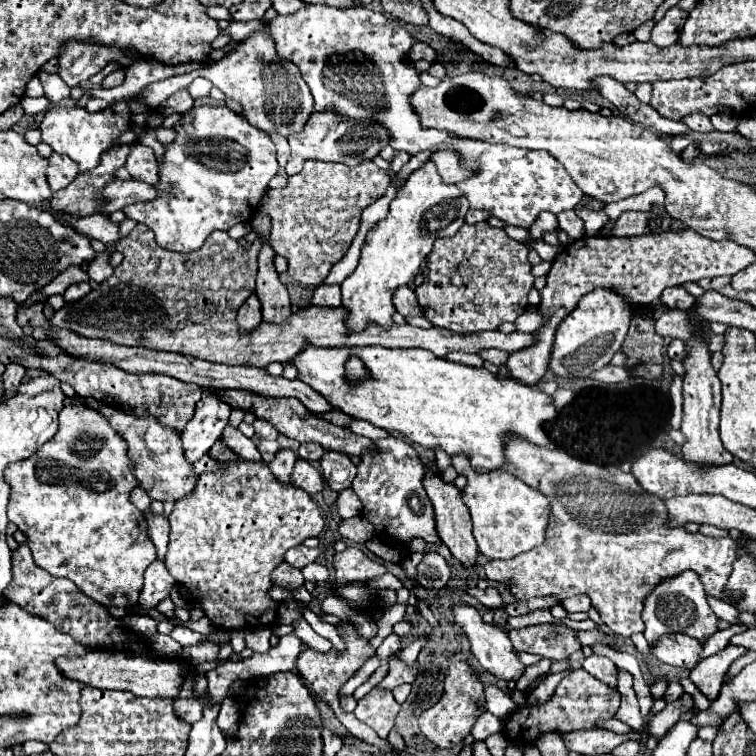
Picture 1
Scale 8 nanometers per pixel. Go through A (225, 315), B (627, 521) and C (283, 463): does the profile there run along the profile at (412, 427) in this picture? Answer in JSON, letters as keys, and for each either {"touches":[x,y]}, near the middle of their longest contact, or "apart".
{"A":{"touches":[368,345]},"B":{"touches":[525,440]},"C":"apart"}

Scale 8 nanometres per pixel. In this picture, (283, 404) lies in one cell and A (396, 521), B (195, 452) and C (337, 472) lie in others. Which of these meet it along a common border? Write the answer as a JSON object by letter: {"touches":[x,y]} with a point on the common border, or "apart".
{"A":{"touches":[367,449]},"B":{"touches":[224,400]},"C":{"touches":[339,451]}}

